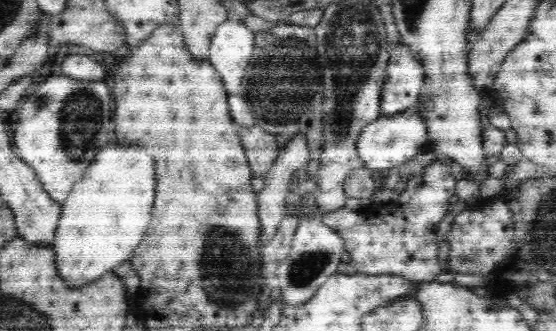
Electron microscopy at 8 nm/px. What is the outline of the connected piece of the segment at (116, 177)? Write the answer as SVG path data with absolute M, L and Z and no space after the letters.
M111 144L111 148L103 148L99 156L87 168L83 180L77 182L69 197L62 204L59 226L52 243L57 272L67 286L81 286L93 282L113 270L121 262L129 260L145 230L151 222L151 210L155 200L155 172L151 172L151 156L147 152L139 152L139 148L119 148L119 144Z

